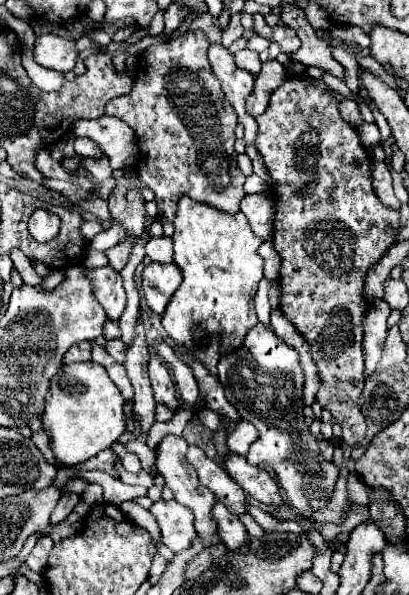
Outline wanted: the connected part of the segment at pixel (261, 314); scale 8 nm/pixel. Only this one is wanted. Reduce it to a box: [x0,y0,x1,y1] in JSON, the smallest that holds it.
[254,279,272,325]

